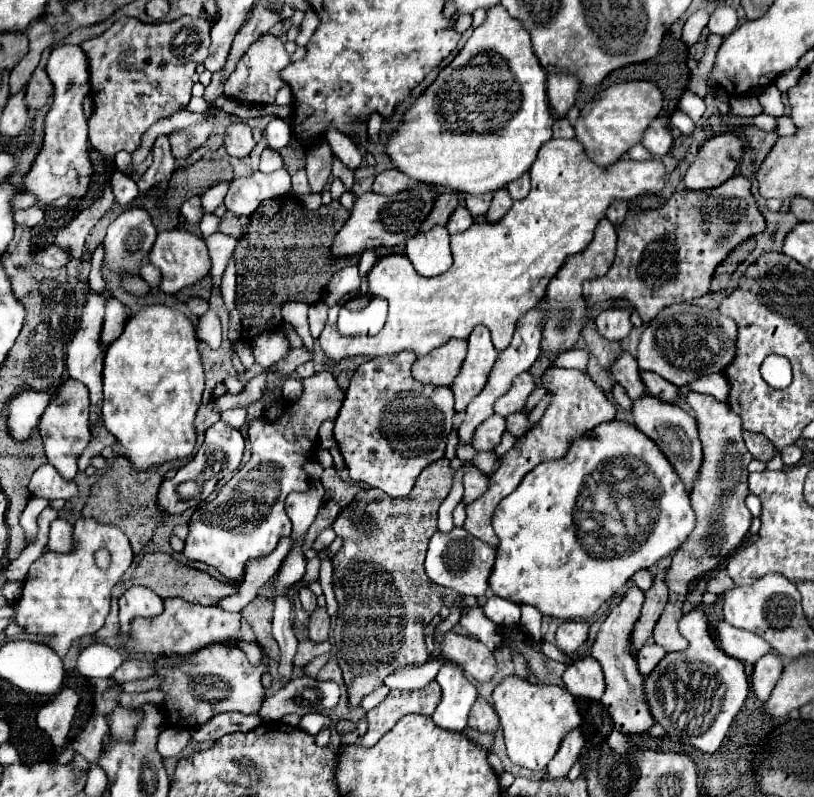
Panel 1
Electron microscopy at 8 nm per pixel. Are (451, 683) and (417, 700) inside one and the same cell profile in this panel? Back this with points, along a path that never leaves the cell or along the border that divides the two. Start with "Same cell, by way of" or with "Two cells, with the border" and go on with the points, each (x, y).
Two cells, with the border (430, 715), (432, 714), (432, 709), (435, 709), (439, 705), (439, 700), (441, 700), (441, 687), (435, 680)

